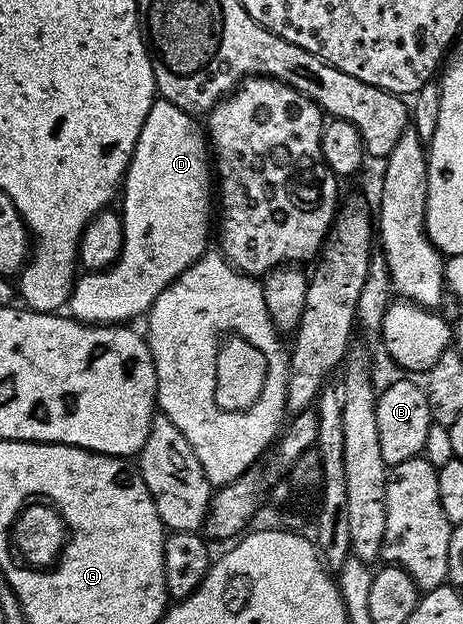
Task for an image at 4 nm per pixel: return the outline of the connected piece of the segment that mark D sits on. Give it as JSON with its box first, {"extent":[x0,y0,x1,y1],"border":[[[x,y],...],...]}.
{"extent":[67,99,215,325],"border":[[[164,99],[154,100],[151,111],[147,111],[147,119],[143,123],[143,127],[139,131],[139,139],[133,148],[133,155],[129,158],[129,168],[125,170],[125,180],[123,182],[123,197],[125,193],[125,209],[120,210],[121,222],[125,228],[125,242],[123,243],[123,251],[119,255],[119,259],[108,269],[100,273],[86,272],[85,277],[78,276],[73,283],[73,290],[69,293],[67,302],[68,312],[74,321],[83,321],[86,325],[115,325],[118,323],[129,323],[132,317],[144,318],[148,314],[149,309],[155,303],[155,299],[159,299],[166,287],[171,284],[179,275],[183,275],[183,271],[187,271],[187,267],[191,267],[197,262],[201,256],[210,248],[209,245],[209,196],[214,196],[215,185],[211,180],[211,149],[207,144],[207,133],[194,114],[183,111],[179,107],[175,107],[175,103]]]}

